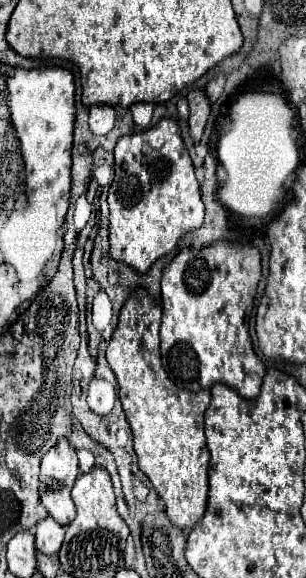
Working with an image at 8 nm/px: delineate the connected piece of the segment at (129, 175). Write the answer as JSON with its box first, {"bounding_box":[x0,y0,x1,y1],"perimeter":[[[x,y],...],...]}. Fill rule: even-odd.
{"bounding_box":[108,118,204,272],"perimeter":[[[162,118],[154,128],[150,130],[144,130],[144,132],[136,132],[136,134],[130,134],[130,136],[122,136],[114,148],[114,180],[110,184],[110,192],[108,192],[108,204],[110,204],[110,252],[112,252],[112,258],[114,260],[120,260],[120,262],[126,262],[128,266],[132,266],[134,270],[138,272],[146,272],[156,258],[172,252],[176,246],[178,246],[178,240],[190,232],[190,230],[196,230],[202,220],[204,220],[204,202],[202,202],[202,196],[200,196],[200,184],[196,180],[196,174],[194,174],[194,164],[188,156],[188,150],[182,142],[182,136],[180,136],[180,126],[178,126],[178,120],[174,118]]]}

